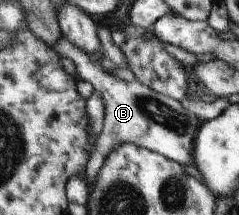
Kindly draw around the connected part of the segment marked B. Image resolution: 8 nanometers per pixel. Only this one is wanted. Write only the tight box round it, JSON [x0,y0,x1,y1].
[50,36,201,188]

